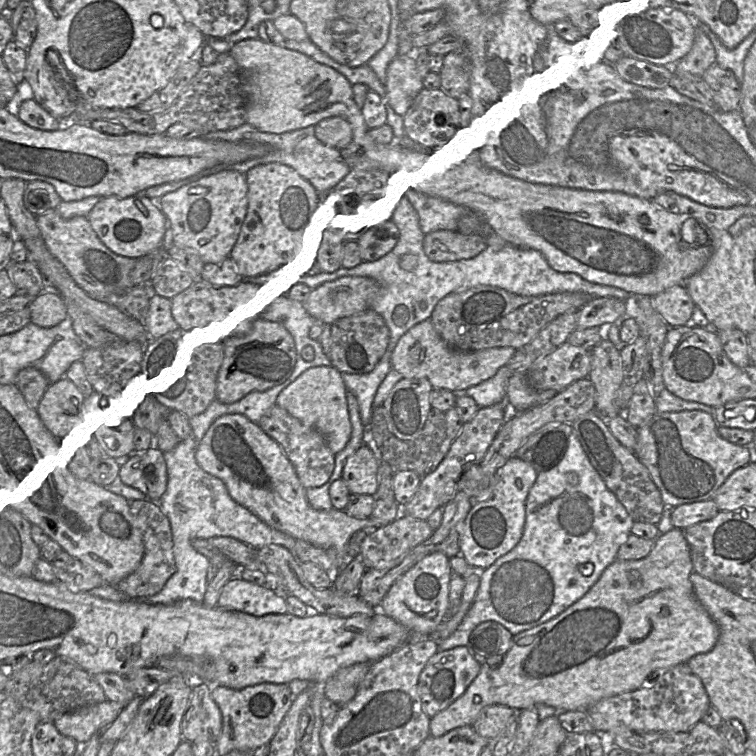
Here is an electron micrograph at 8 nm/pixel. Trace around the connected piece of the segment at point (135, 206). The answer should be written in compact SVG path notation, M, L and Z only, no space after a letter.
M144 195L127 198L102 197L88 215L89 222L105 246L117 255L141 258L165 246L168 221L156 201Z

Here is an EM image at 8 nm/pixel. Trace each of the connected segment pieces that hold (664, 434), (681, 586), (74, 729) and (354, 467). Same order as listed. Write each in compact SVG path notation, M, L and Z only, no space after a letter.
M700 410L655 412L637 428L634 453L647 468L660 491L665 508L713 499L730 474L750 463L746 446L728 442L718 434L713 415Z
M676 527L664 534L659 534L654 540L652 550L645 558L640 560L615 559L614 562L603 571L598 581L589 591L566 610L539 626L513 636L510 650L503 659L495 666L482 666L480 673L467 688L466 692L446 710L430 719L430 737L439 738L457 728L473 726L481 711L491 705L507 706L514 709L516 712L536 708L538 704L552 706L556 708L558 712L586 710L604 698L641 688L645 685L646 679L651 674L659 674L676 665L687 663L689 659L697 654L709 652L718 641L719 628L694 594L693 585L689 578L692 571L693 565L690 556L690 547L684 536L684 532Z
M105 700L65 713L55 719L53 724L64 737L84 745L95 734L109 726L121 709L117 703Z
M361 446L346 460L341 479L350 494L376 496L379 486L379 459L376 449Z

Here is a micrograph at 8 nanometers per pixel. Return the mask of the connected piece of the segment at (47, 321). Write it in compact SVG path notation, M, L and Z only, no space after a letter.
M45 290L29 305L31 323L43 328L60 324L68 315L67 306L55 290Z

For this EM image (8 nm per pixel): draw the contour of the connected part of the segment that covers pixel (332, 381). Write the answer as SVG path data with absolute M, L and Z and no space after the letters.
M333 366L309 368L279 393L275 403L304 425L319 431L335 455L344 449L351 436L347 389L341 374Z

